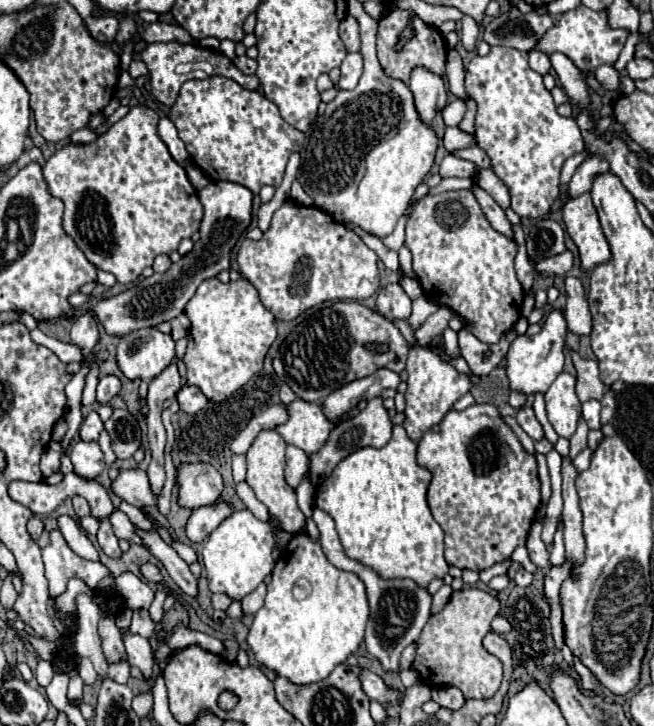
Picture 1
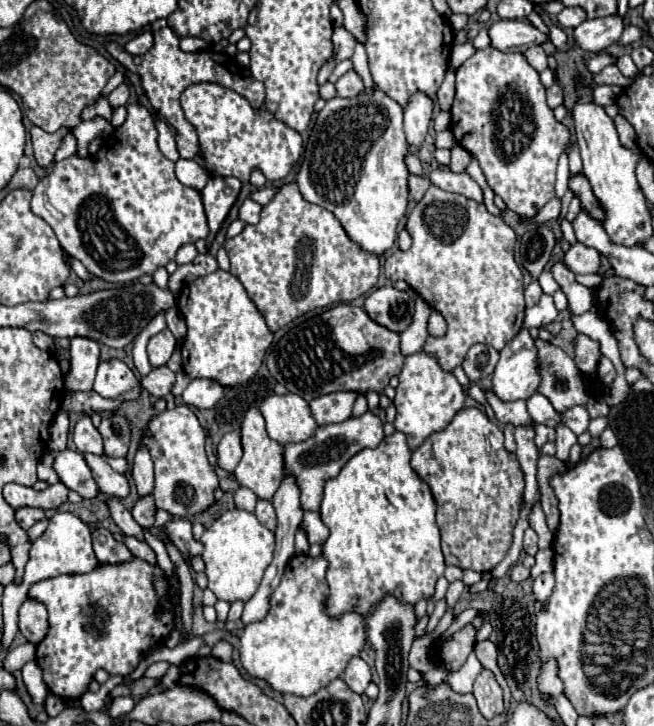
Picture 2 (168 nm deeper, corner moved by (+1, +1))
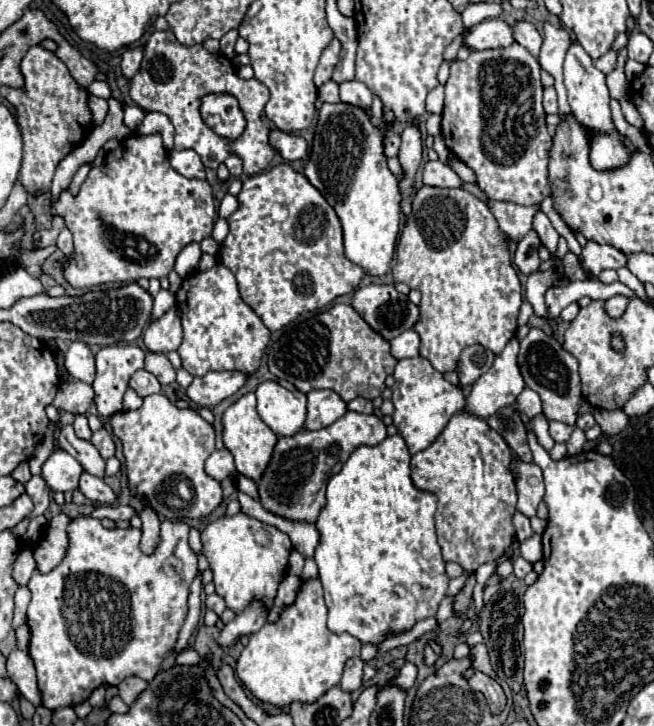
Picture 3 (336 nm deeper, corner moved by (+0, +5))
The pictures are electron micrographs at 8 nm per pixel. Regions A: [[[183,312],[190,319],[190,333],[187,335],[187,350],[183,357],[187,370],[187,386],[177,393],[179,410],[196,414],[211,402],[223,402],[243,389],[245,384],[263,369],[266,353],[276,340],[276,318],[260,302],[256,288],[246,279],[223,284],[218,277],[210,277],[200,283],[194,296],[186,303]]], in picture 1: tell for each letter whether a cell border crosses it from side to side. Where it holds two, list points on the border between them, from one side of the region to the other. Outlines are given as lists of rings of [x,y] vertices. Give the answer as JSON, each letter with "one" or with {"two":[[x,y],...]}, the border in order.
{"A":{"two":[[187,385],[195,385],[208,401]]}}

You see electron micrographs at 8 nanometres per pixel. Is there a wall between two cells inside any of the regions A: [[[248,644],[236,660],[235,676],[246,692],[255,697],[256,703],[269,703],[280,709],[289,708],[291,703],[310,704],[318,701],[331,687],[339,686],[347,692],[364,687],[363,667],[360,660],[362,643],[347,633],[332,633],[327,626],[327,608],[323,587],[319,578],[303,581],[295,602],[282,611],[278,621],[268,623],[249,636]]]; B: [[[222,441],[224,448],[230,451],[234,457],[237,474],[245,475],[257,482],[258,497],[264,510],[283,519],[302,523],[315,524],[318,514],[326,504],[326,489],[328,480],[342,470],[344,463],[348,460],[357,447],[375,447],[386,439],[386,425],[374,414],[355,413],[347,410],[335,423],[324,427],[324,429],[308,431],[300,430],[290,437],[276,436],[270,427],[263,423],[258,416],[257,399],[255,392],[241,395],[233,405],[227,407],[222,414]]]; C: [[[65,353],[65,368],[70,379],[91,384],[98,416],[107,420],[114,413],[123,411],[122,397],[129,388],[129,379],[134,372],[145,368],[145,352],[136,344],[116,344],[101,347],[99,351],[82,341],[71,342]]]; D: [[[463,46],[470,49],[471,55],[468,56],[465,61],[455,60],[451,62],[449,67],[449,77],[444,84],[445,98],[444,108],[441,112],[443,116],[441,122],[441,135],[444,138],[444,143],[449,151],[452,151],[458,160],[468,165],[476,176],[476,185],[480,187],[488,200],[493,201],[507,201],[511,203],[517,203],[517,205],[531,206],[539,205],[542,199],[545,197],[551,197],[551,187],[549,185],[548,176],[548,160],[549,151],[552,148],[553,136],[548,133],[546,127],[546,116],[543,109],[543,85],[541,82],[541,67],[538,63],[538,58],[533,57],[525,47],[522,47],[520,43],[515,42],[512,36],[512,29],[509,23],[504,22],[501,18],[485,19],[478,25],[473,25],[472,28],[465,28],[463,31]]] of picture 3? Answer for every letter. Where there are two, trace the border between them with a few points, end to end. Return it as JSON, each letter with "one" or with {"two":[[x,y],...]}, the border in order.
{"A":{"two":[[358,656],[352,656],[344,664],[339,685]]},"B":{"two":[[278,436],[269,460],[257,481]]},"C":{"two":[[94,351],[95,373],[91,384]]},"D":{"two":[[515,42],[511,42],[507,46],[497,46],[471,52]]}}

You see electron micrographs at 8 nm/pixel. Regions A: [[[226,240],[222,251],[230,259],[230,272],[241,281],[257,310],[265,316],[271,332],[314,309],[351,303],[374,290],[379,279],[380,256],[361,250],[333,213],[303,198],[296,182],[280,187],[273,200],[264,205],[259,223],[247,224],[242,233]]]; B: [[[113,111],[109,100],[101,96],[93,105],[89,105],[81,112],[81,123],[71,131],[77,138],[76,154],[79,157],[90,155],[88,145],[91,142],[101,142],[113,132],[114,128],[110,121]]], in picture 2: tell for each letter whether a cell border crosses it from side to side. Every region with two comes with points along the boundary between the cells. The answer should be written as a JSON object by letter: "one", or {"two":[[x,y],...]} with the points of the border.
{"A":"one","B":{"two":[[82,120],[96,114],[109,120]]}}

